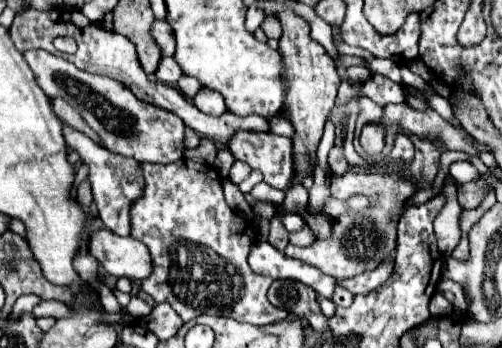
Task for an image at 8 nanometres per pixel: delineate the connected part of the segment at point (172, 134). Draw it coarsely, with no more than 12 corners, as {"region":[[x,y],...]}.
{"region":[[46,50],[24,58],[110,152],[184,158],[184,122]]}

